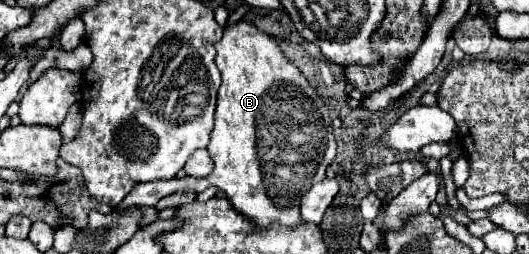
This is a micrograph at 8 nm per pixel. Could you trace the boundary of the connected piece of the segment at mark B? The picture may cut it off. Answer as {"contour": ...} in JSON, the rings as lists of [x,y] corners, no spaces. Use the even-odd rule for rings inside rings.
{"contour":[[[250,22],[226,26],[222,40],[214,48],[222,84],[218,90],[216,124],[208,144],[208,152],[214,158],[212,174],[204,180],[186,176],[182,180],[138,184],[118,208],[126,208],[128,204],[156,206],[160,198],[172,192],[202,192],[212,184],[254,224],[268,226],[278,222],[296,226],[302,220],[300,198],[314,182],[326,178],[326,168],[336,156],[328,108],[316,88],[284,56],[278,40]]]}

